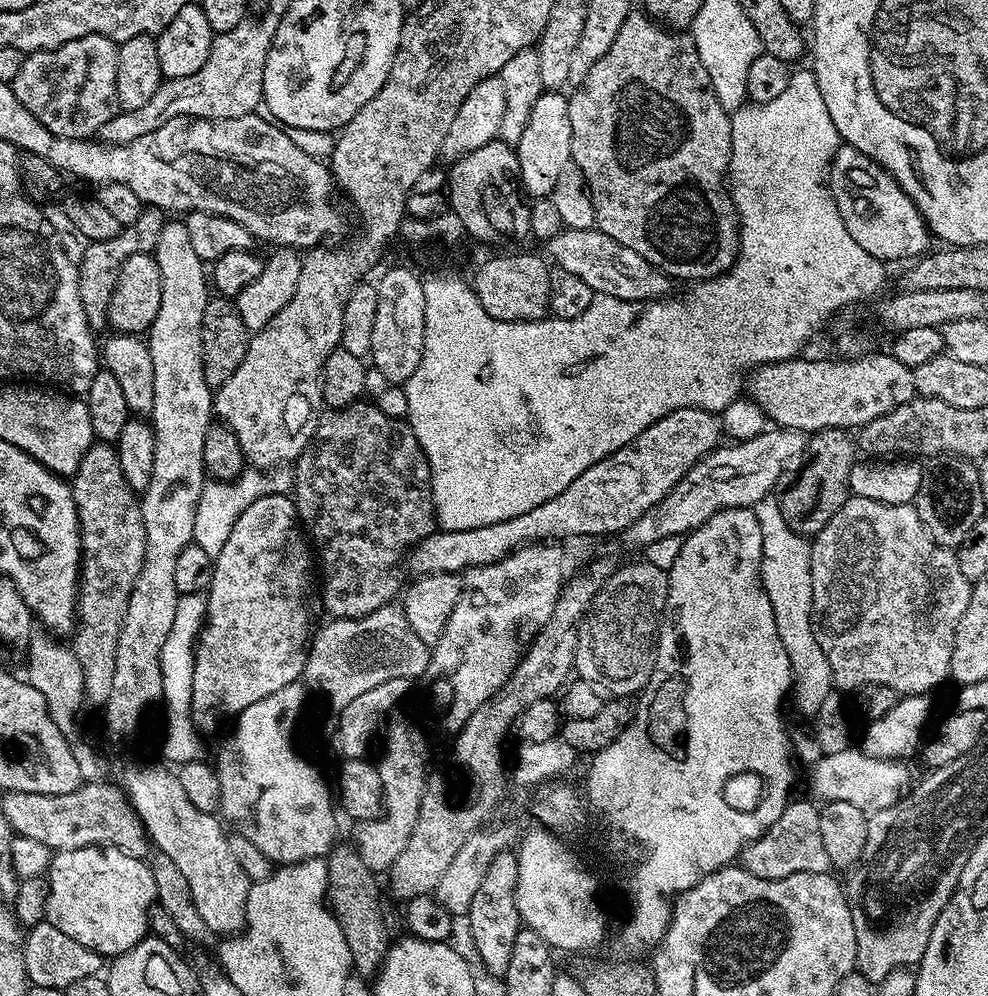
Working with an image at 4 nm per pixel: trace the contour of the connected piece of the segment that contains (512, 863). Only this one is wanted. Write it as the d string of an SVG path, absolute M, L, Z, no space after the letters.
M505 850L499 852L490 862L486 874L482 878L482 886L478 886L478 894L474 894L474 902L470 902L468 916L474 932L478 954L489 973L503 977L510 966L510 952L514 950L514 938L518 938L522 921L516 905L516 887L518 886L518 862L516 852Z

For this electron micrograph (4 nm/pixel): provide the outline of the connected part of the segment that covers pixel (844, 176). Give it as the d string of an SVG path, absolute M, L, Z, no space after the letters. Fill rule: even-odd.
M841 143L832 159L826 183L846 230L850 230L850 238L854 238L854 242L858 242L858 246L862 246L862 250L874 258L885 262L907 261L909 258L919 258L929 251L930 233L918 206L914 206L902 186L898 186L898 182L881 164L874 163L857 148Z

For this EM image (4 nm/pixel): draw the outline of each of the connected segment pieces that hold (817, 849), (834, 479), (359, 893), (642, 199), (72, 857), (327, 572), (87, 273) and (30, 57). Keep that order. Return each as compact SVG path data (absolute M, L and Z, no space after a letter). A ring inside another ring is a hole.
M793 799L782 810L782 818L778 818L778 822L771 824L759 838L744 845L738 860L747 872L758 878L777 880L790 878L790 874L829 871L822 830L818 823L820 808L812 805L811 799L808 800Z
M824 428L811 433L806 444L808 461L800 468L800 473L788 484L784 493L779 493L780 509L789 524L805 538L815 538L817 534L842 510L850 495L850 470L858 463L858 444L853 433L846 428Z
M337 845L329 853L327 868L327 907L340 926L350 950L355 975L373 979L384 965L392 947L392 937L382 908L377 873L370 870L359 851L352 847Z
M643 10L629 12L626 22L622 22L622 30L618 30L618 38L610 45L610 50L594 62L590 74L568 96L570 106L570 134L572 135L571 163L577 164L582 170L584 181L588 184L588 194L594 202L596 227L602 234L614 238L614 242L622 242L622 246L630 246L634 254L642 254L646 262L659 265L660 256L668 263L666 272L669 277L681 276L687 282L711 280L729 271L740 253L740 238L738 224L730 211L729 201L726 199L726 173L728 164L732 160L732 117L718 102L714 94L714 86L710 84L710 74L706 74L706 66L702 66L702 58L698 58L696 43L691 35L684 30L673 30L658 20L652 19ZM712 204L712 221L700 221L700 208Z
M75 848L65 852L57 851L51 857L46 871L48 881L48 905L44 911L47 923L58 926L62 934L82 942L101 958L115 958L126 950L138 946L150 932L150 917L157 903L154 874L141 857L131 856L117 848Z
M364 403L325 411L312 443L294 464L296 515L310 536L312 531L311 539L314 544L316 539L320 547L318 564L324 567L324 608L332 618L365 616L393 603L401 588L400 572L392 567L399 560L401 563L419 540L438 528L432 501L432 468L411 423L392 418L375 403Z
M148 206L138 218L138 222L127 225L114 238L93 240L89 243L86 254L83 255L78 265L80 270L78 294L82 298L86 322L92 327L93 333L100 334L103 328L109 327L110 298L114 298L114 290L118 286L118 274L122 270L126 258L134 258L134 254L142 254L143 252L155 253L158 246L158 234L162 234L162 226L165 222L166 216L161 209Z
M98 34L71 40L49 52L29 52L12 89L18 102L22 102L50 134L87 140L95 137L100 128L122 110L116 85L119 53L117 41Z

